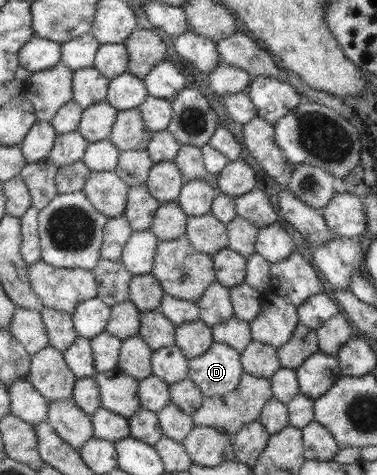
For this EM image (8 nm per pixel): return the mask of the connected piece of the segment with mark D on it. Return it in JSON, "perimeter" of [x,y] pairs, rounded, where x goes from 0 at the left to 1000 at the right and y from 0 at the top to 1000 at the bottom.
{"perimeter":[[[576,718],[528,752],[501,758],[507,798],[549,834],[592,834],[626,823],[647,779],[642,743]]]}

